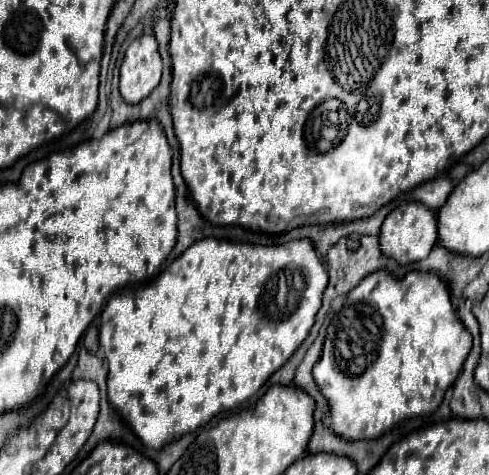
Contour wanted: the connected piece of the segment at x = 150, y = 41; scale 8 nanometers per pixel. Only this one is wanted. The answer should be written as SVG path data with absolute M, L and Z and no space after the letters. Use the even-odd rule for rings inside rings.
M154 35L136 37L120 65L120 93L126 103L140 103L160 83L162 57Z

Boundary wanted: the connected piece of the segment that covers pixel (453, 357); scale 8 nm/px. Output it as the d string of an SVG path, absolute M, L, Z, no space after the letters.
M380 269L380 273L372 273L372 277L364 277L364 281L348 293L340 311L334 313L322 357L312 371L316 385L330 405L328 427L350 441L376 439L404 419L436 411L446 389L456 381L470 347L472 337L454 311L452 293L448 293L448 285L444 285L436 273L410 271L402 279L396 279Z

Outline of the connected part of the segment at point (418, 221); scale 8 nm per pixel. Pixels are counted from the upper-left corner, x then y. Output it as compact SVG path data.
M408 201L398 205L382 223L380 229L380 249L386 257L398 261L400 265L408 265L414 261L422 261L424 257L428 257L428 253L432 251L432 247L438 241L438 221L436 221L436 213L418 203L418 201Z

